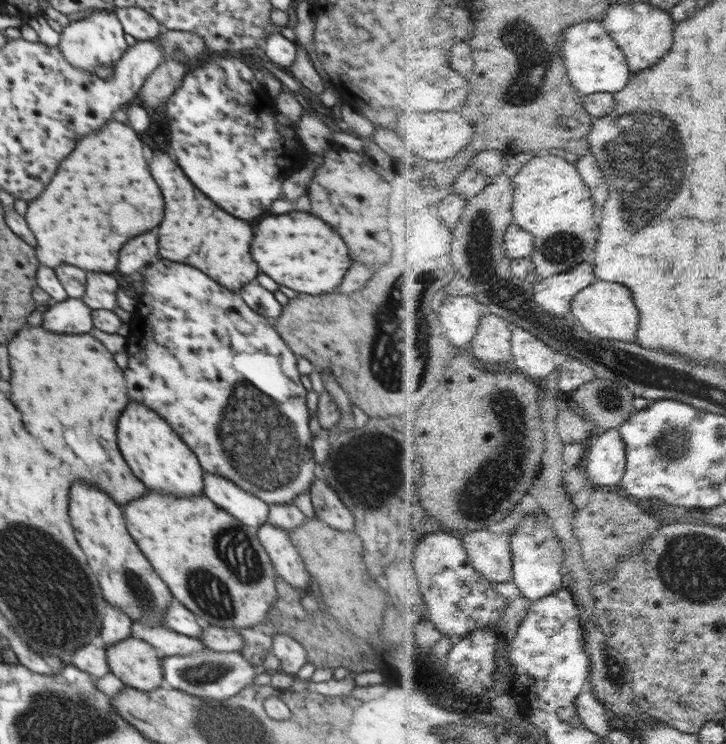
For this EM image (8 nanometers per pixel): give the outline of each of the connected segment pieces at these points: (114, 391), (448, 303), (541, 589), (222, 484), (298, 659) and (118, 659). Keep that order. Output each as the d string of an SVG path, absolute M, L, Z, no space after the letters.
M26 324L6 345L10 354L10 368L12 368L10 400L20 410L28 432L34 438L42 440L42 444L50 452L58 454L62 462L70 462L74 480L86 480L86 474L88 474L86 482L102 488L112 500L120 504L121 508L124 508L130 500L136 500L149 492L148 487L142 484L126 466L118 450L116 424L118 424L120 412L128 406L130 400L124 374L122 374L123 370L116 366L112 354L102 346L102 342L98 342L88 334L80 334L80 336L56 334L41 325L33 327Z
M446 296L441 299L439 316L454 346L470 350L485 313L476 296Z
M531 512L526 517L524 525L512 535L513 552L515 562L515 581L531 602L546 598L551 594L558 593L565 587L564 567L566 560L566 546L562 543L561 533L548 512Z
M205 472L203 483L203 494L242 525L257 529L267 522L269 504L231 480L213 472Z
M287 634L273 635L272 654L280 661L279 672L295 676L295 673L308 663L306 650Z
M130 636L124 640L108 645L106 660L114 676L120 678L124 685L144 692L150 692L163 682L162 655L146 641Z

